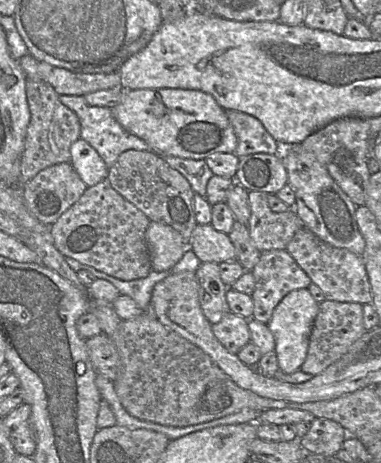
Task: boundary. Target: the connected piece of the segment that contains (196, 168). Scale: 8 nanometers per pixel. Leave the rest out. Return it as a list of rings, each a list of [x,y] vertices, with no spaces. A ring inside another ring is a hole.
[[[176,156],[161,157],[168,165],[180,172],[187,179],[196,194],[206,198],[207,183],[214,174],[204,159],[195,160]]]

